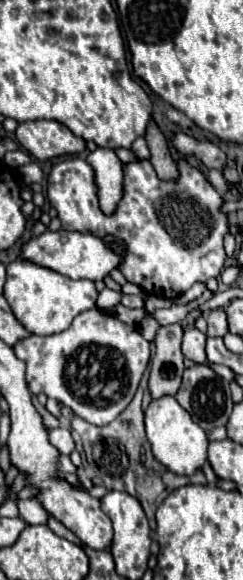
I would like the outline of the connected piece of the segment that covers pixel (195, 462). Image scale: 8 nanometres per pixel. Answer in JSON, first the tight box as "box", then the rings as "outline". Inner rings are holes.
{"box":[146,396,208,476],"outline":[[[172,396],[150,402],[146,410],[146,436],[152,446],[154,458],[178,476],[192,476],[206,464],[208,436],[196,422],[192,422],[190,414]]]}

